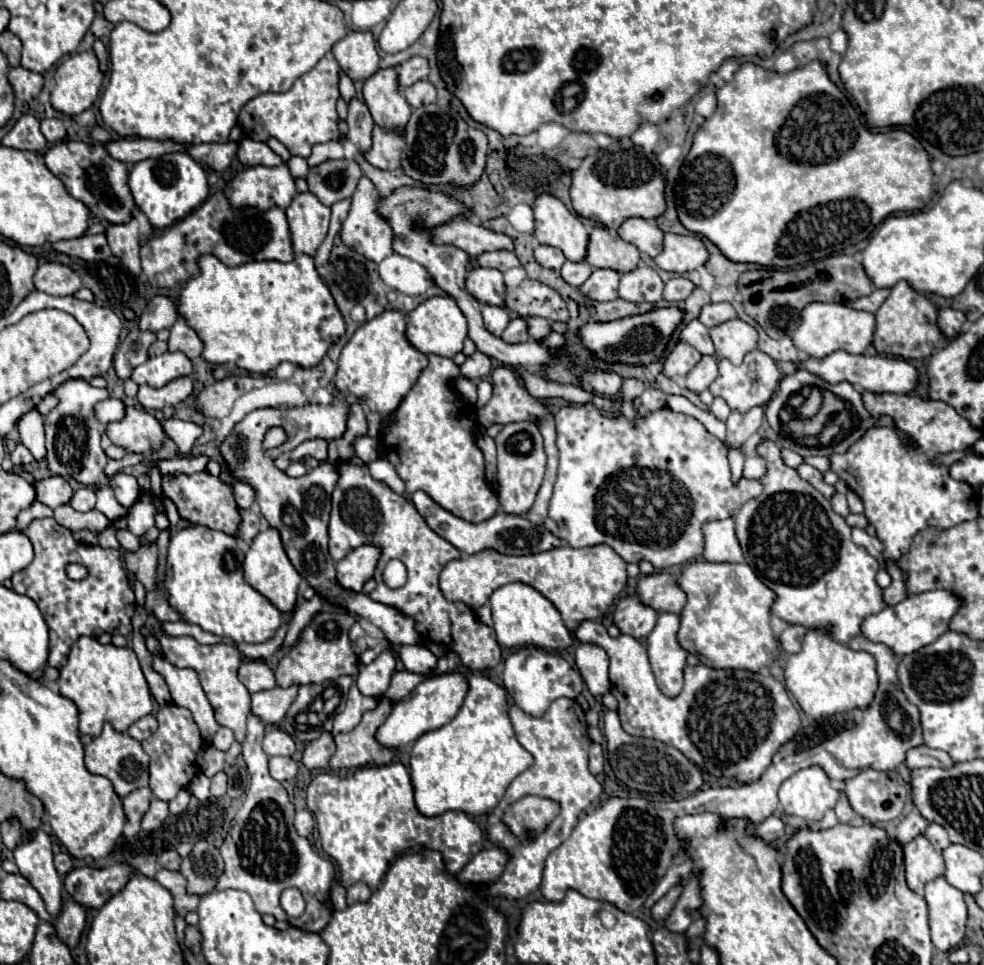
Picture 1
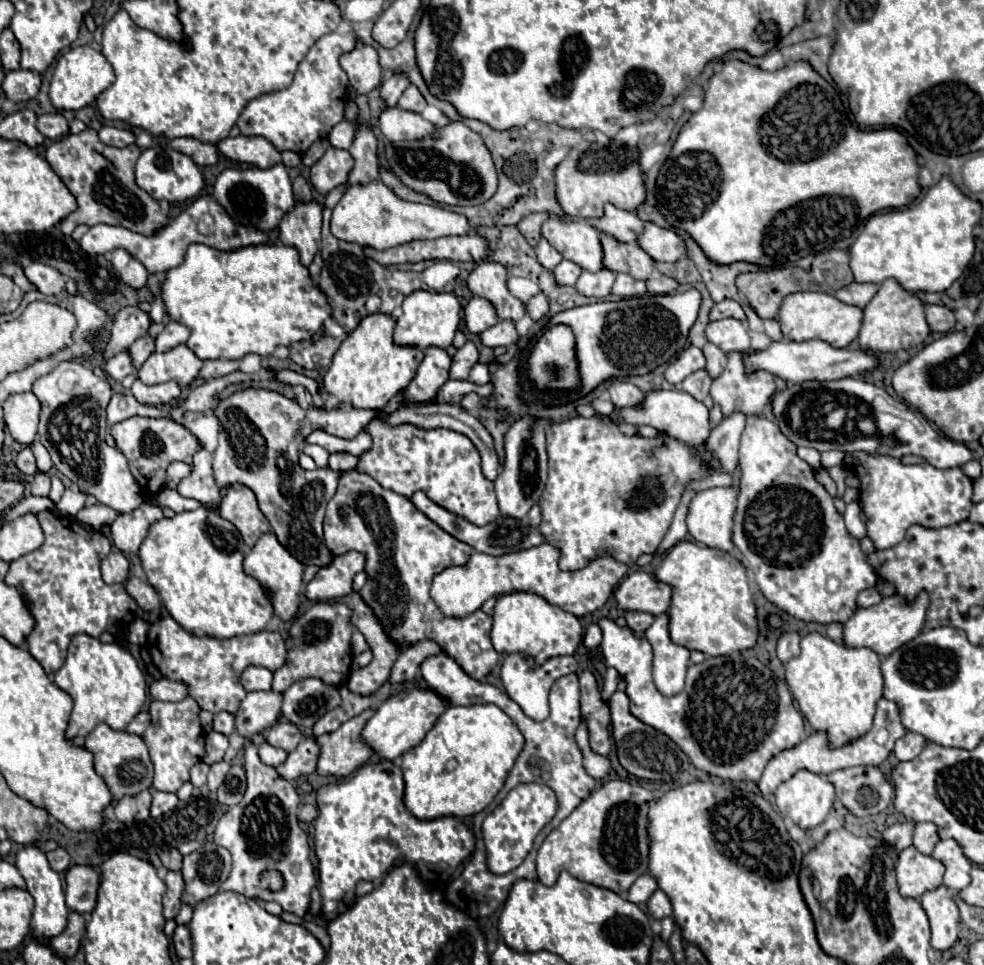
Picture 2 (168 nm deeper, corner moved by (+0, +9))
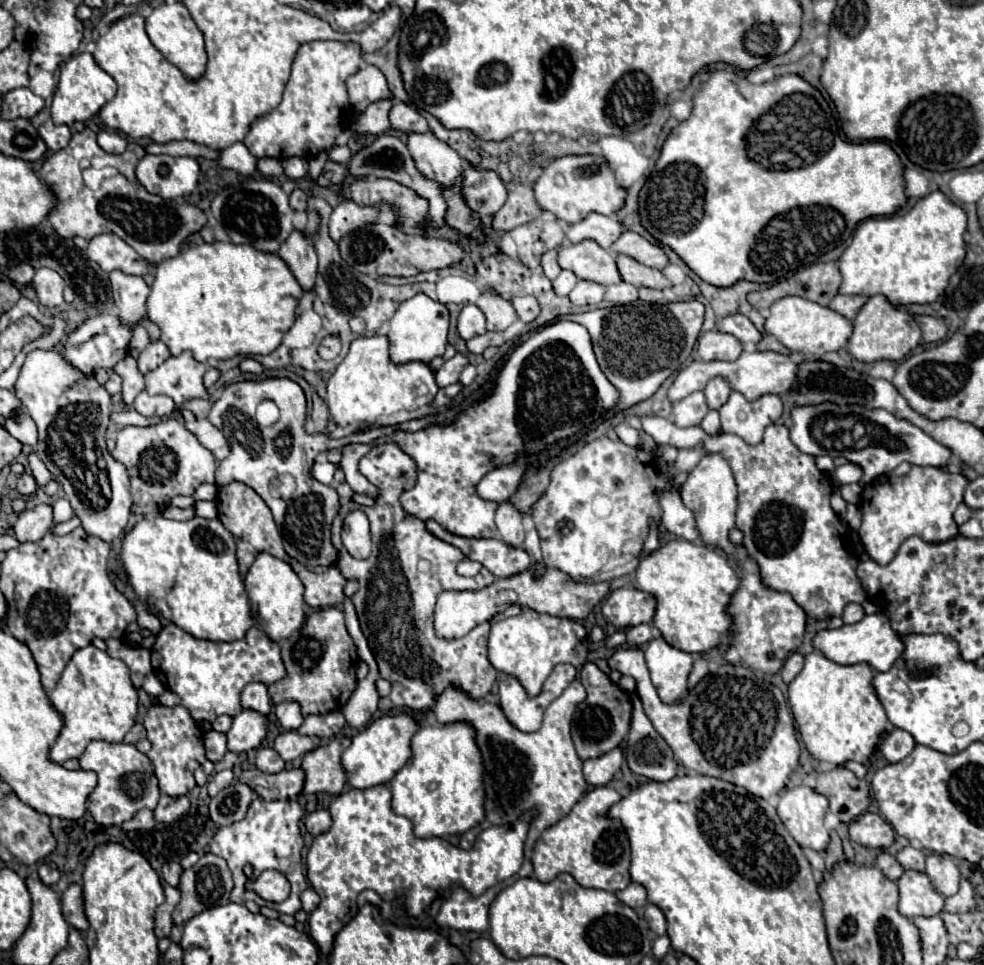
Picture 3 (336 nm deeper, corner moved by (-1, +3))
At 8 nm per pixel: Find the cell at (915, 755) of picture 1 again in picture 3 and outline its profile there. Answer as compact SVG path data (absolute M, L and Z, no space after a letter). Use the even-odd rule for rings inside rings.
M894 728L888 738L884 740L884 748L882 748L882 754L888 762L900 762L902 758L906 758L910 754L910 750L914 750L916 742L912 738L912 734L900 730L900 728Z

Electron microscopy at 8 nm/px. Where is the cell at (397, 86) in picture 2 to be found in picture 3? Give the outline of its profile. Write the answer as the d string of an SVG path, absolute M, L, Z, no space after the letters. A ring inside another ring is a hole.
M386 98L386 100L378 100L372 102L368 106L368 110L362 112L360 120L356 124L352 124L352 132L354 134L384 134L390 128L390 108L392 108L394 100Z

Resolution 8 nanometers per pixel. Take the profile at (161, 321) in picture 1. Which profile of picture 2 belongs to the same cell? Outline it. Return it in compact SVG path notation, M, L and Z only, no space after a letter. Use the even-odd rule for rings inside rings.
M137 306L121 308L121 310L113 316L111 334L109 334L107 342L105 342L105 346L101 348L103 360L109 360L109 358L113 358L115 354L127 350L137 338L145 336L149 324L151 324L149 314L141 312Z

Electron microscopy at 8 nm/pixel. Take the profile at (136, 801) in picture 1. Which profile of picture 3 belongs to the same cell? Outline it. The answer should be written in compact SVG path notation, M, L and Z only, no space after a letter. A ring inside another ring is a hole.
M140 810L132 820L124 822L122 824L122 830L150 830L154 828L154 816L152 816L152 810Z

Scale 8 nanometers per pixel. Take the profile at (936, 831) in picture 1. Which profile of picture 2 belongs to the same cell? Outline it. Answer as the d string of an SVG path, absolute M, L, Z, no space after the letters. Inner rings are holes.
M931 822L925 824L917 824L913 830L913 846L921 852L921 854L931 854L933 846L939 842L937 836L937 826Z

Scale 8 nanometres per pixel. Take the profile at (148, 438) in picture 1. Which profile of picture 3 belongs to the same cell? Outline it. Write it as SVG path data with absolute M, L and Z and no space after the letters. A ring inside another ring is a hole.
M176 418L162 420L148 428L126 426L118 430L116 448L112 450L112 456L128 468L134 514L162 514L176 494L192 496L200 484L214 482L214 456Z

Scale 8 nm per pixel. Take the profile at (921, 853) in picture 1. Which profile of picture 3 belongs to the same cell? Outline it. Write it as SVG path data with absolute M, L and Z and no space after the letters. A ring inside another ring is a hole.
M906 870L898 880L900 890L900 914L906 918L914 916L936 916L944 908L944 896L924 872Z

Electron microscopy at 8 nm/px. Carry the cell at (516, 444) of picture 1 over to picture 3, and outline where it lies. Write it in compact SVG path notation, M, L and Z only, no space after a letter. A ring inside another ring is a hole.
M504 500L498 504L496 526L498 526L498 532L506 544L510 544L510 546L522 546L524 544L522 518L524 518L524 514L510 500Z

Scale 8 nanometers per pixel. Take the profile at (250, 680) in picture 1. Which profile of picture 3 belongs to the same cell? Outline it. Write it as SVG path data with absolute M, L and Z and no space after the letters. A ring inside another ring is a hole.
M262 682L246 684L240 700L242 700L242 708L250 708L260 714L270 714L270 694L268 694L268 686Z

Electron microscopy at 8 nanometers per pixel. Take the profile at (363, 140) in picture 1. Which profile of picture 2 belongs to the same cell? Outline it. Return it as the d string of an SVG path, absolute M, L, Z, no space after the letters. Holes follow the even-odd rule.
M359 126L353 146L349 148L351 156L355 158L355 164L349 172L347 184L369 184L373 180L379 180L379 166L375 162L375 148L377 138L373 136L369 126Z

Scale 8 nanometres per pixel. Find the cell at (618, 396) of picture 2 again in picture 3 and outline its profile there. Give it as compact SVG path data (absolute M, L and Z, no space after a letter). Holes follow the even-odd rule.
M640 416L642 430L650 434L658 446L674 446L674 448L692 448L698 442L704 444L704 450L720 452L732 466L734 478L738 480L738 512L736 512L736 528L744 534L742 546L746 548L748 556L752 556L760 568L762 584L774 592L786 592L794 598L802 610L814 620L828 620L832 616L842 616L844 608L852 602L862 604L866 600L866 590L858 582L856 566L858 558L852 550L848 538L848 526L834 514L830 508L830 494L832 494L832 480L828 474L822 474L816 464L814 456L802 454L788 438L788 428L782 424L772 424L766 428L764 438L758 446L746 444L736 434L720 434L708 436L700 426L692 428L678 428L672 420L662 416Z

